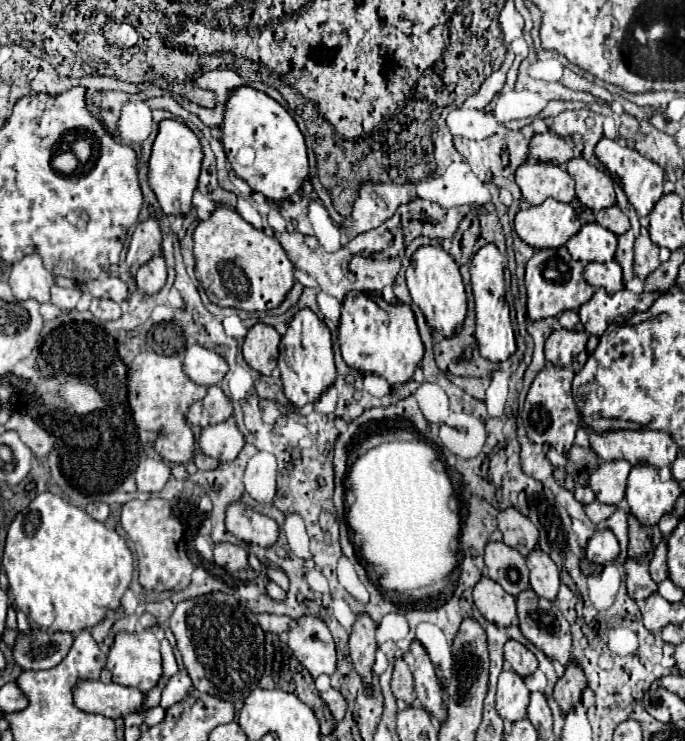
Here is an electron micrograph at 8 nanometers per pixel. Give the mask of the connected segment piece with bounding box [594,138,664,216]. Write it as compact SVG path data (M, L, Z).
M602 138L602 140L596 144L594 154L596 154L596 158L608 168L608 172L616 172L616 176L618 176L620 182L622 182L622 190L624 190L624 194L628 196L628 200L630 200L630 204L634 206L634 210L638 212L638 216L648 216L648 214L652 212L654 204L656 204L656 202L660 200L660 196L662 196L664 170L662 170L656 162L652 162L652 160L648 160L646 156L638 154L636 150L632 150L632 148L628 148L628 146L622 146L622 144L618 144L618 142L614 142L614 140L608 140L608 138Z

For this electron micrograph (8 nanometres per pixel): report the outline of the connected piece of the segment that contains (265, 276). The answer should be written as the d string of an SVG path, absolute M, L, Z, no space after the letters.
M216 204L208 220L200 220L194 234L194 260L198 280L208 298L218 306L242 310L272 310L288 294L294 284L294 266L280 242L264 230L248 224L238 212Z

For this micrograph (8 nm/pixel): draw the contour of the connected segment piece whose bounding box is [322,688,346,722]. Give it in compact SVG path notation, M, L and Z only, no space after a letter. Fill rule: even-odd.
M332 688L332 690L322 694L322 700L330 706L330 712L334 714L336 722L340 722L344 718L344 714L346 714L346 700L344 700L344 696L338 690Z

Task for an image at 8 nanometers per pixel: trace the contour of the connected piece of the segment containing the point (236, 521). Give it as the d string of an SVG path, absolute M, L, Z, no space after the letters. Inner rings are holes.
M234 502L228 506L226 528L240 542L258 544L262 548L268 548L278 540L278 524L272 518L240 502Z

